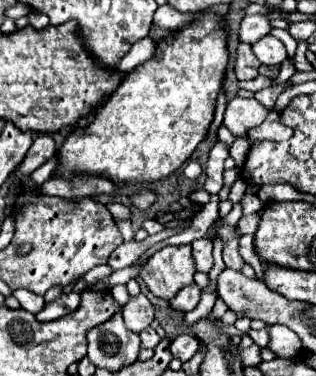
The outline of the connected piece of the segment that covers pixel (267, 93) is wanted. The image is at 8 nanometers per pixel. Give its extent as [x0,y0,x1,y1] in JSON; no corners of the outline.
[256,82,290,110]

